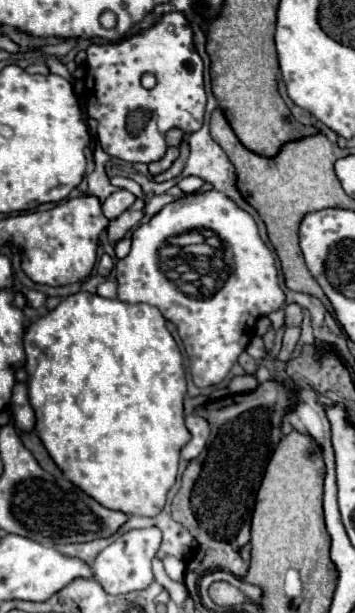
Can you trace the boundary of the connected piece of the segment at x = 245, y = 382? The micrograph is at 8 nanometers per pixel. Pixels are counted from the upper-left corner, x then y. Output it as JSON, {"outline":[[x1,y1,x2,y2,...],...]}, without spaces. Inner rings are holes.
{"outline":[[237,376,229,382,229,392,237,394,237,392,251,392,257,388,257,380,255,376]]}

